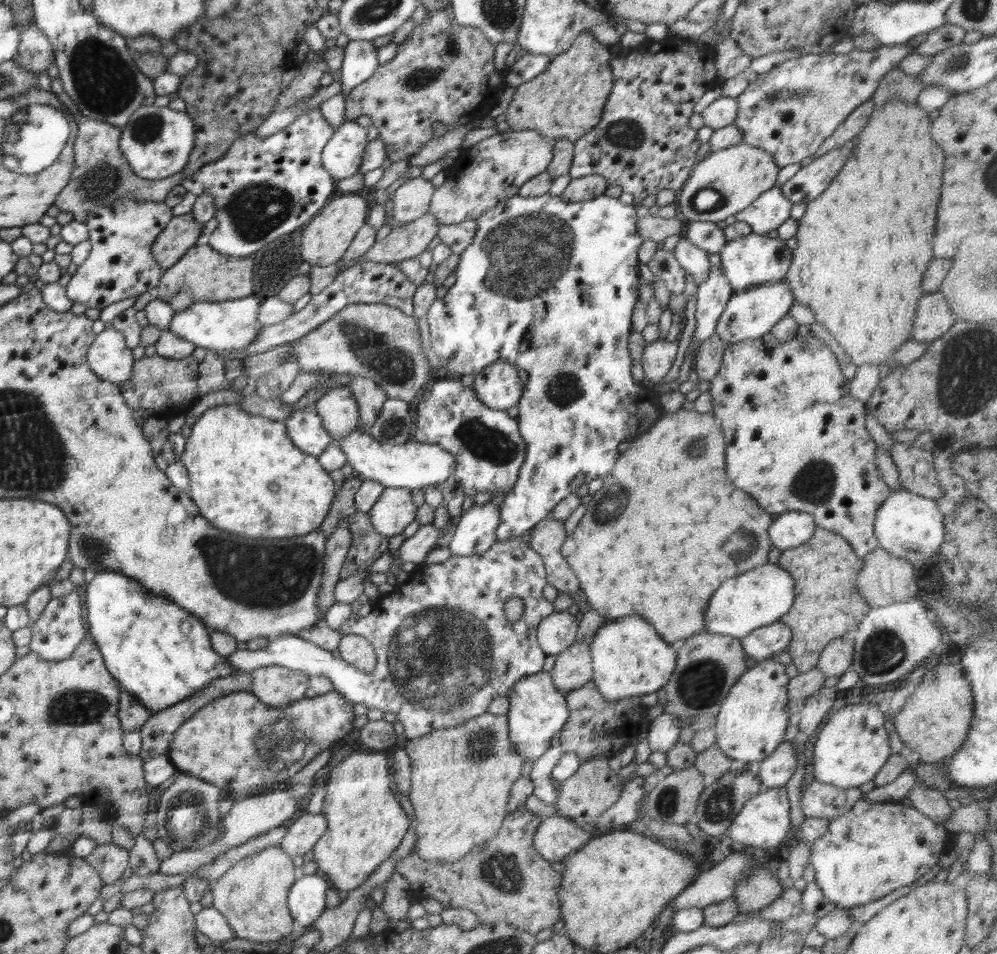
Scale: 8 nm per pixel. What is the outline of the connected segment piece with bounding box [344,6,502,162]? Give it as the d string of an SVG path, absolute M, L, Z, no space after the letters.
M451 6L437 10L429 11L428 16L417 24L412 30L410 38L405 42L398 45L398 54L392 61L388 61L388 64L378 65L378 68L374 71L374 74L368 80L361 82L358 86L355 86L345 97L345 113L344 118L346 121L356 121L359 116L369 116L373 122L373 126L378 128L379 137L384 141L387 158L392 162L403 159L408 156L415 155L428 140L434 138L433 130L434 126L464 126L465 124L478 121L480 117L483 117L489 113L492 106L496 102L496 96L502 94L502 90L499 88L501 84L501 76L494 64L494 52L495 46L492 46L490 42L485 38L485 34L473 26L460 26L456 22L453 10Z

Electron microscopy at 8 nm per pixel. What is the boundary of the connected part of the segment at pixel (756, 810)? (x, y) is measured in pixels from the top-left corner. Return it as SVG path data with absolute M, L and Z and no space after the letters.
M785 786L774 787L753 796L740 812L733 818L732 824L728 827L727 836L732 838L735 846L754 846L762 849L778 847L784 840L791 827L790 805Z

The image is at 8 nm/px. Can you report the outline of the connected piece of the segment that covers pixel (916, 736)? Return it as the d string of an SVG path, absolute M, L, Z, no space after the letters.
M956 664L934 666L921 682L893 716L893 723L905 746L920 754L919 762L932 764L949 759L963 744L973 717L974 697L967 676L956 676Z

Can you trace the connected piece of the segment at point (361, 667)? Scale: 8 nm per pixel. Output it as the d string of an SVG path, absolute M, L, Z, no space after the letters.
M344 634L337 648L340 658L358 671L370 672L376 667L378 656L375 648L360 635Z

